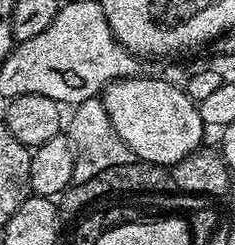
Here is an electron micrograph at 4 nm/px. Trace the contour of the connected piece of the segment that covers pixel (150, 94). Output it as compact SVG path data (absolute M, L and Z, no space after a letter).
M144 75L127 76L125 80L115 80L104 87L102 99L106 106L106 114L110 114L110 122L118 138L126 142L126 146L137 161L145 164L176 165L205 143L203 140L206 125L202 122L197 101L191 100L181 85L179 88L168 80L155 80L152 76Z

